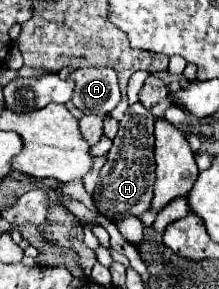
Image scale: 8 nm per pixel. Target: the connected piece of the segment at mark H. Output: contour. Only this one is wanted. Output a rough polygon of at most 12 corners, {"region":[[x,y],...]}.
{"region":[[128,107],[92,193],[118,223],[148,211],[154,117]]}

